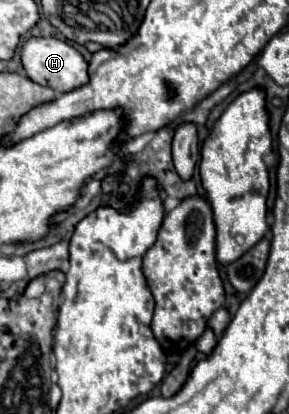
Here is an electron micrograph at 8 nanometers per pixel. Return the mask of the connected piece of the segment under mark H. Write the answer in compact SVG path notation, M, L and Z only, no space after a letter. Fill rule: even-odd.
M29 37L21 45L21 63L31 81L51 87L57 93L73 91L89 81L87 61L83 59L83 55L77 49L73 49L69 43L55 39L55 37L47 37L47 39L45 37Z

